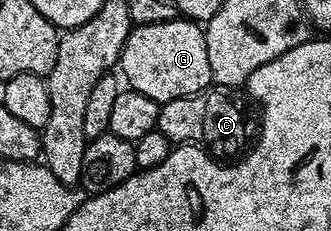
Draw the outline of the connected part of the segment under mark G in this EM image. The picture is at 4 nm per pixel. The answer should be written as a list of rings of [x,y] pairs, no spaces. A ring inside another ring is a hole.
[[[179,16],[147,26],[134,26],[122,49],[121,77],[131,90],[159,104],[198,94],[211,85],[206,31],[199,23]]]

